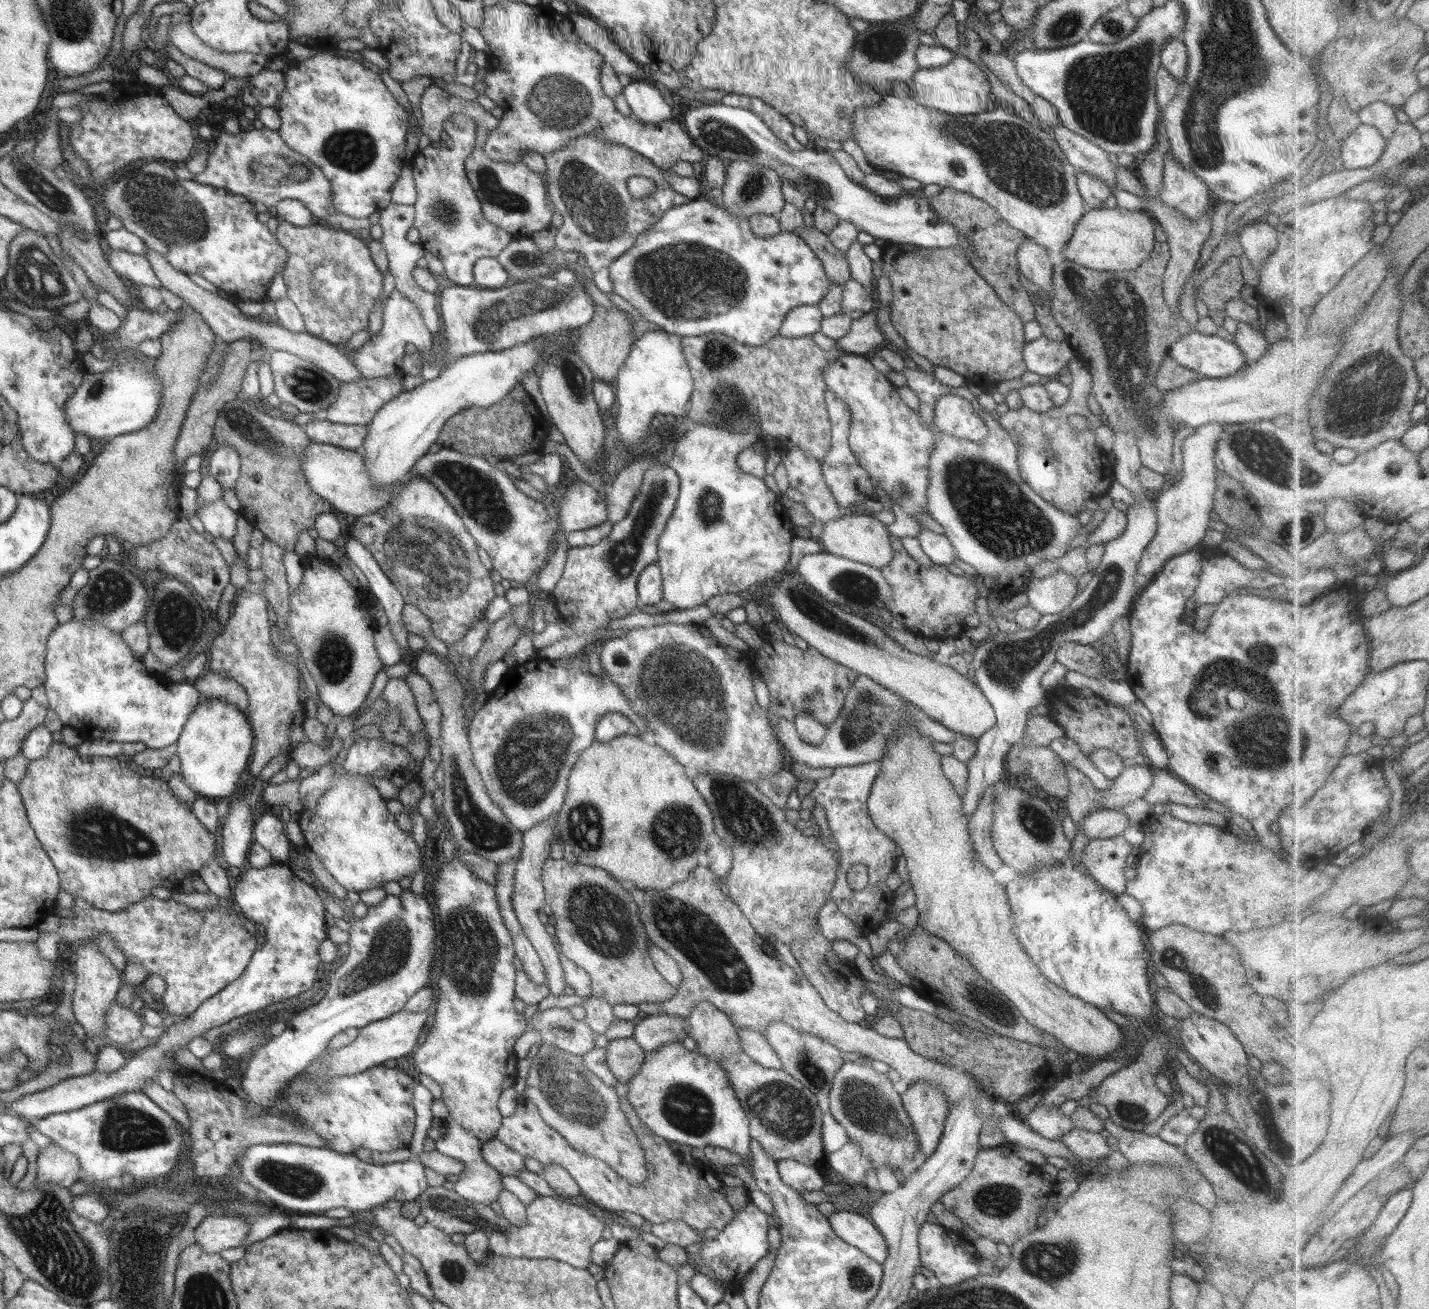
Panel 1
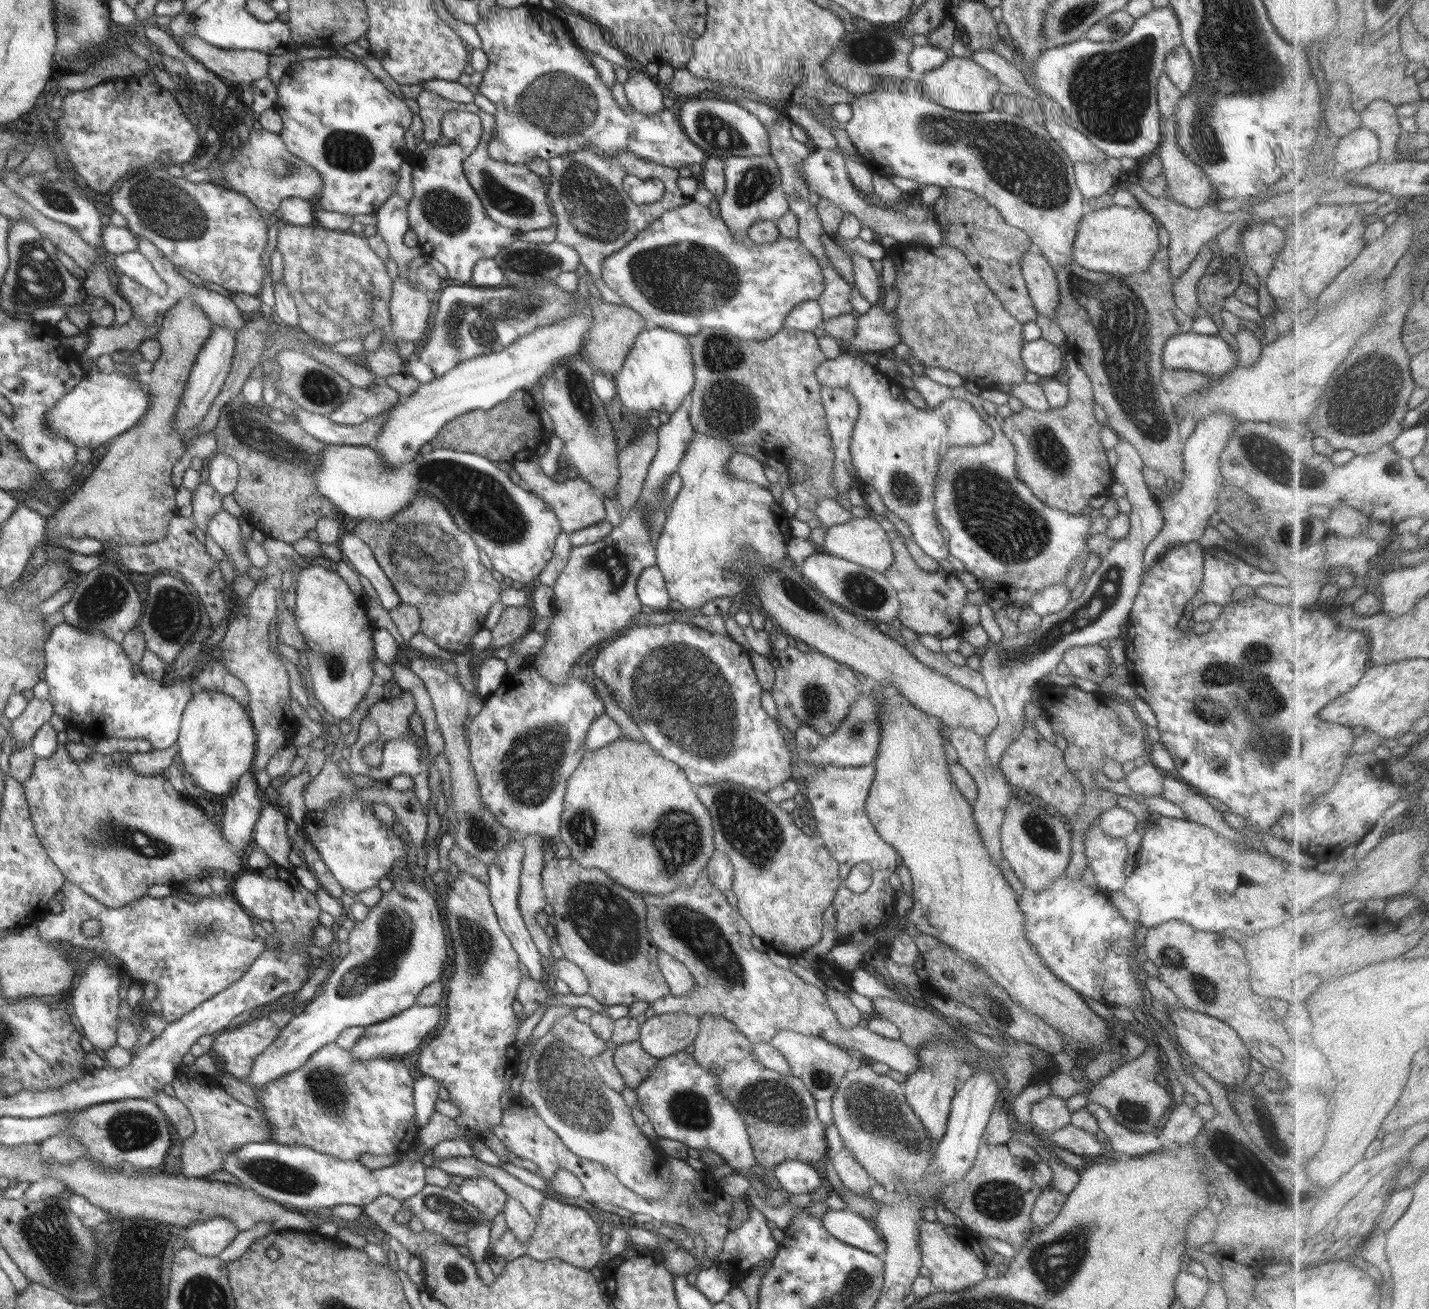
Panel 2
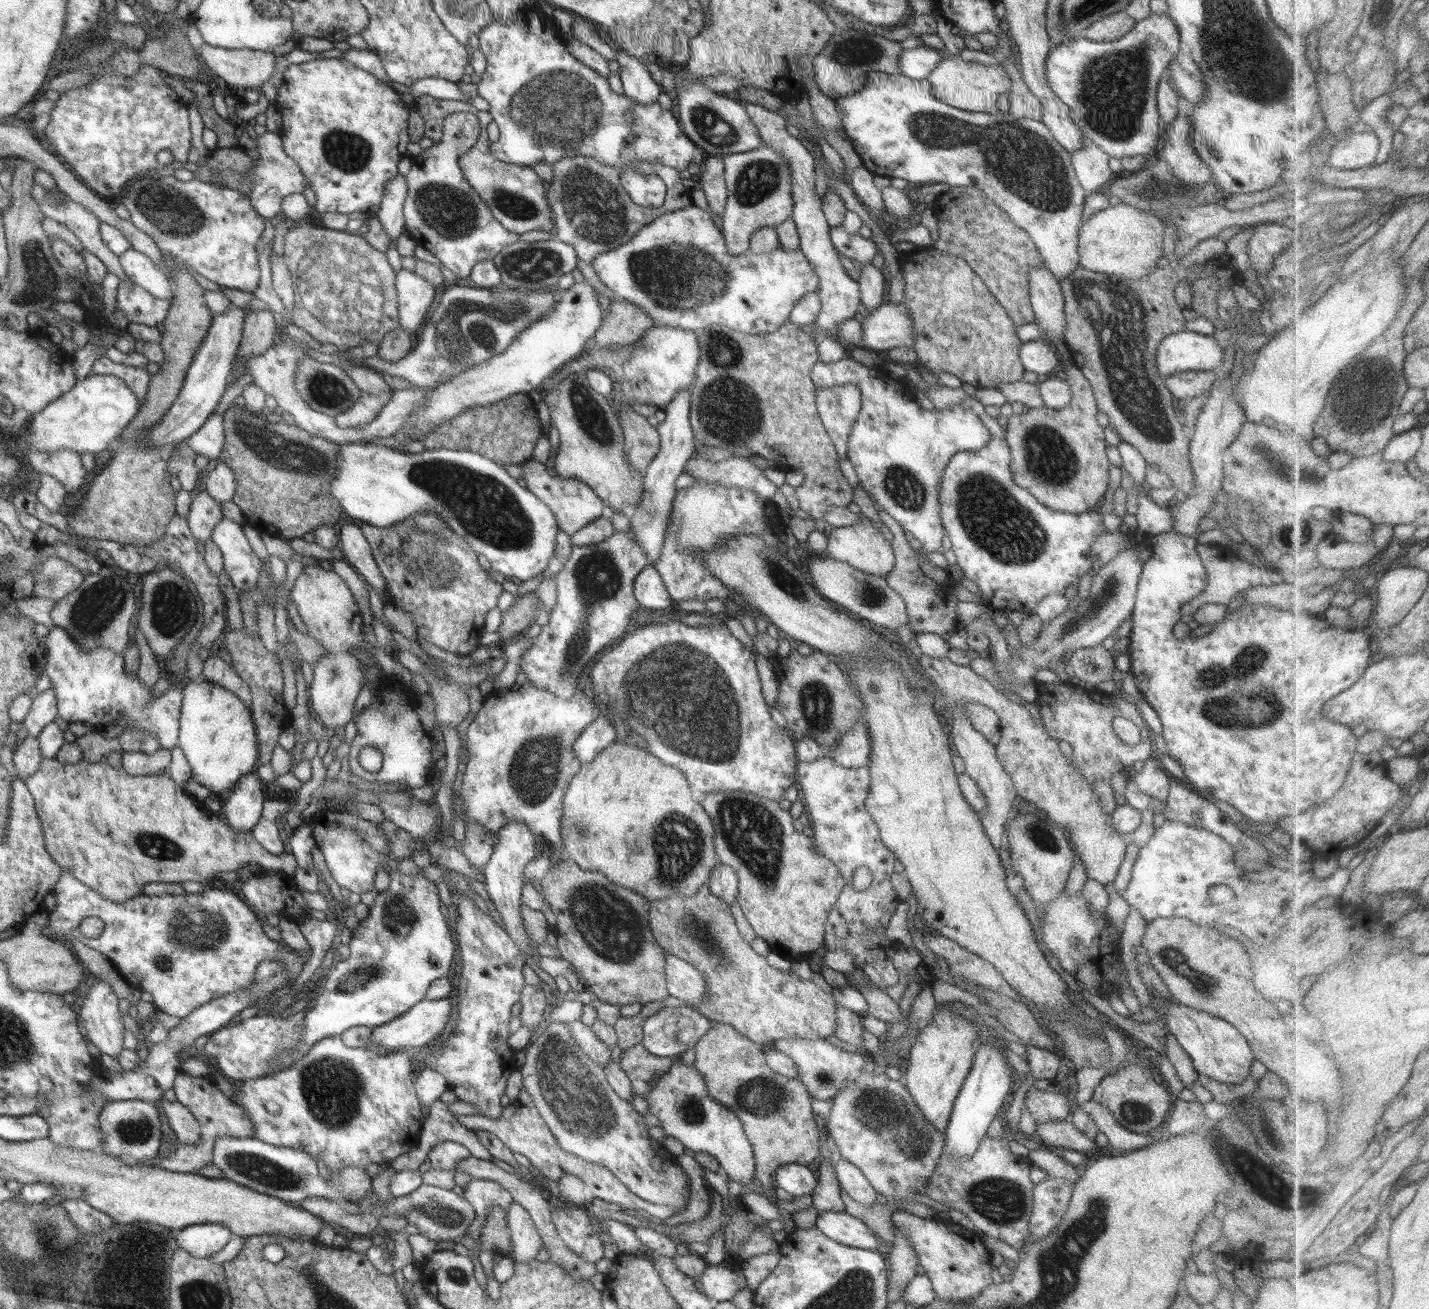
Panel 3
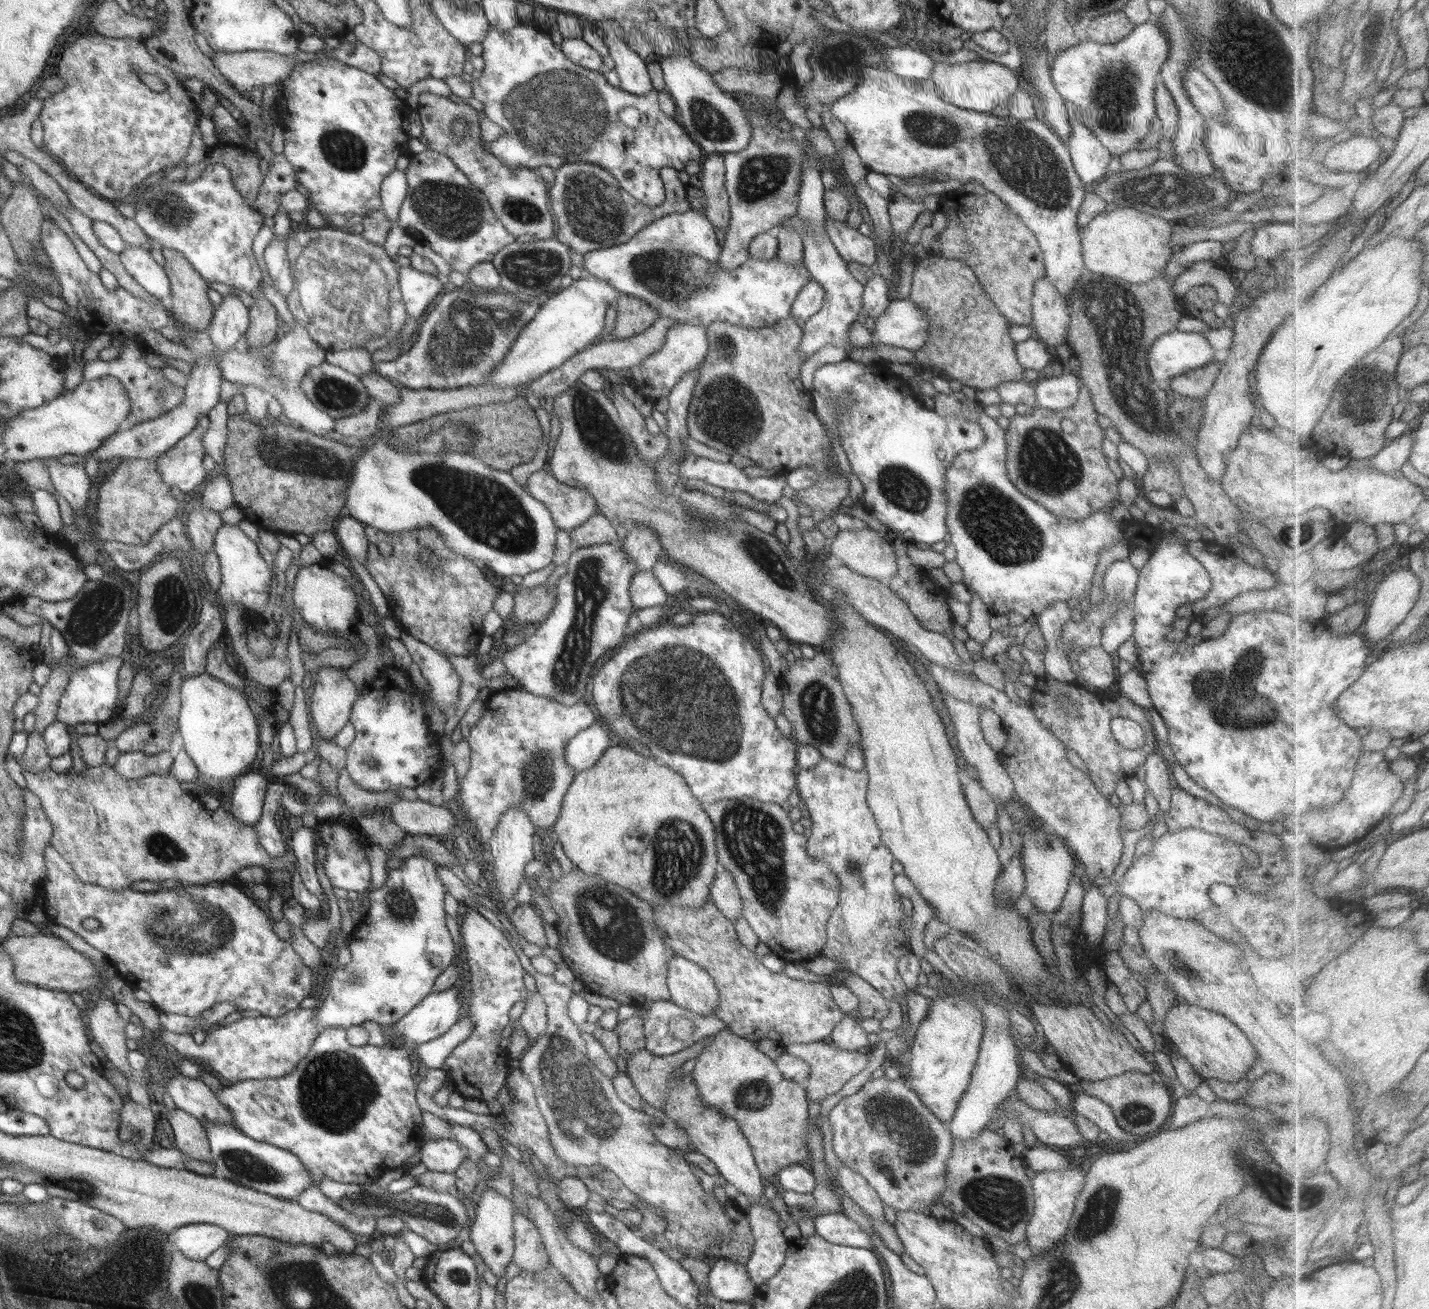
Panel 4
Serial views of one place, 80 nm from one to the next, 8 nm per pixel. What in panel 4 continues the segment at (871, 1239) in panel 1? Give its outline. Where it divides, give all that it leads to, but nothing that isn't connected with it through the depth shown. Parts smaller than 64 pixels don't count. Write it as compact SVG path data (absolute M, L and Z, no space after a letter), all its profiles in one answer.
M843 1212L817 1215L813 1222L816 1233L832 1244L866 1248L871 1245L869 1234Z

